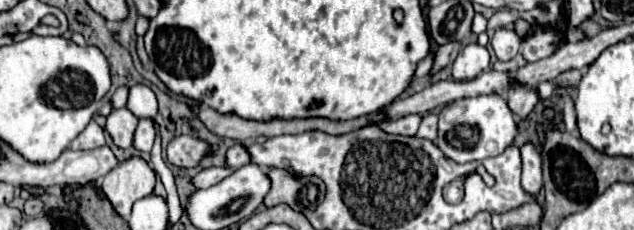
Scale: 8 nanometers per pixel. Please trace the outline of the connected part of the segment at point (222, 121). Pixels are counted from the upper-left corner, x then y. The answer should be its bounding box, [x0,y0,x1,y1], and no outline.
[192,104,384,142]

